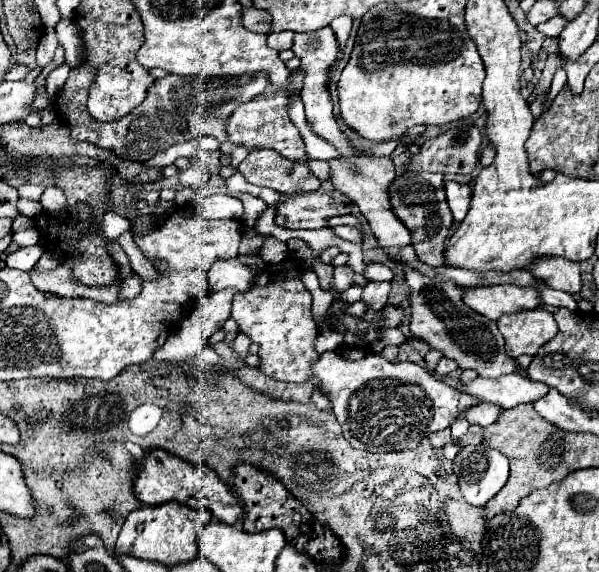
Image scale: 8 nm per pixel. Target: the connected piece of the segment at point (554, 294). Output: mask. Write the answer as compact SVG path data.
M540 282L540 286L536 288L536 292L540 294L542 304L556 306L556 308L564 306L564 308L568 308L568 310L578 310L576 300L574 300L570 294L564 294L564 292L558 292L558 290L550 290L550 288L548 288L546 284L542 284L542 282Z

